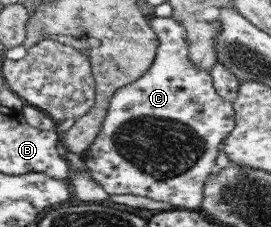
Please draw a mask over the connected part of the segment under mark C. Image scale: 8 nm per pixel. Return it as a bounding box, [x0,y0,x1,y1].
[83,16,234,210]

